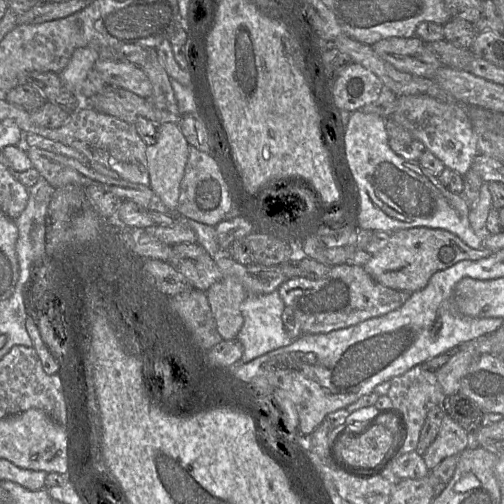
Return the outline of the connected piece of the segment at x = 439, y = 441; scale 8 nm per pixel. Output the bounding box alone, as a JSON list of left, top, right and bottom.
[423,414,469,471]

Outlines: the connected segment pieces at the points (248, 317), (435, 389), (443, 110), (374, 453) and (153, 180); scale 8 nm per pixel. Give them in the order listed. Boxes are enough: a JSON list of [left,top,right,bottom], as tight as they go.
[[236,290,293,363],[388,365,445,455],[391,96,479,176],[335,425,392,467],[146,122,189,210]]

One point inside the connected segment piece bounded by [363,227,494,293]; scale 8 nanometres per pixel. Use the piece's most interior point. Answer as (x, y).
(411, 256)

